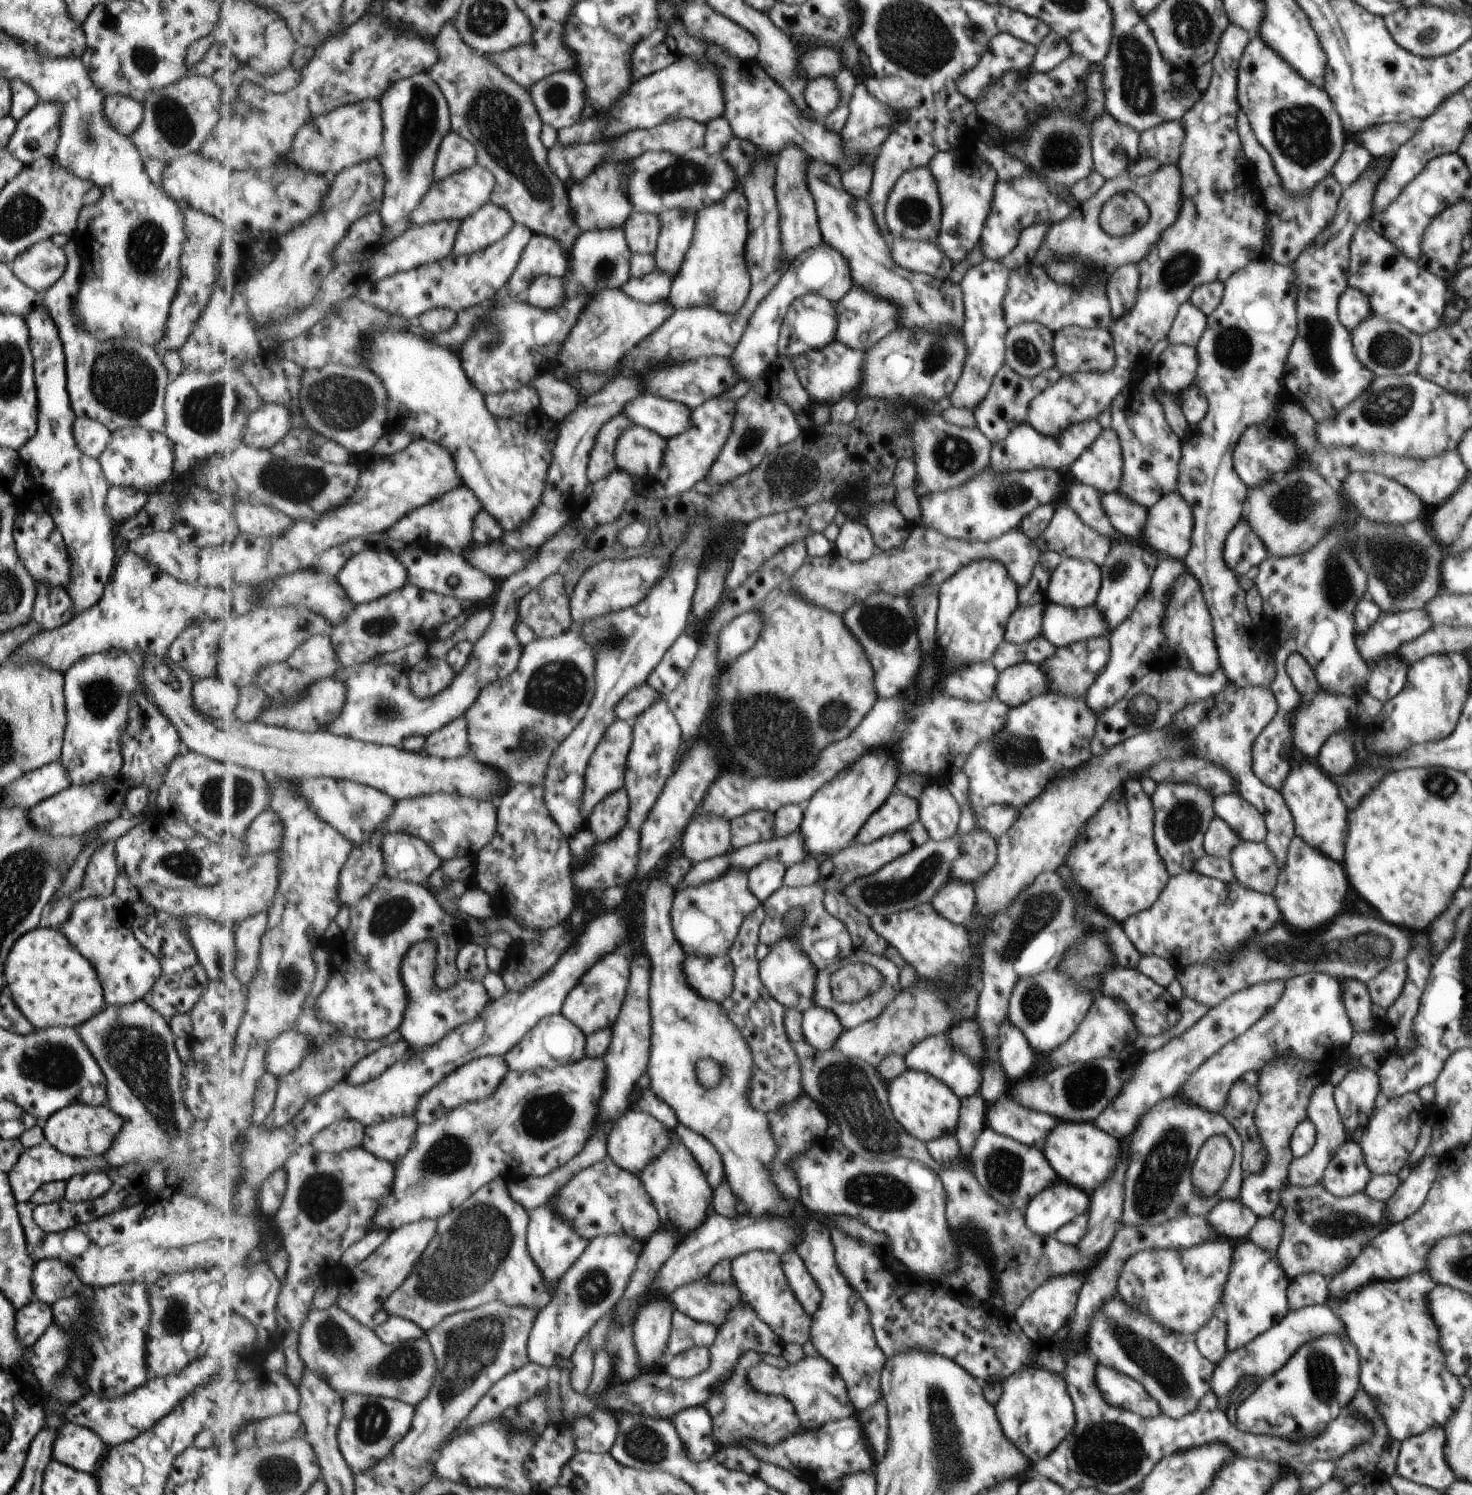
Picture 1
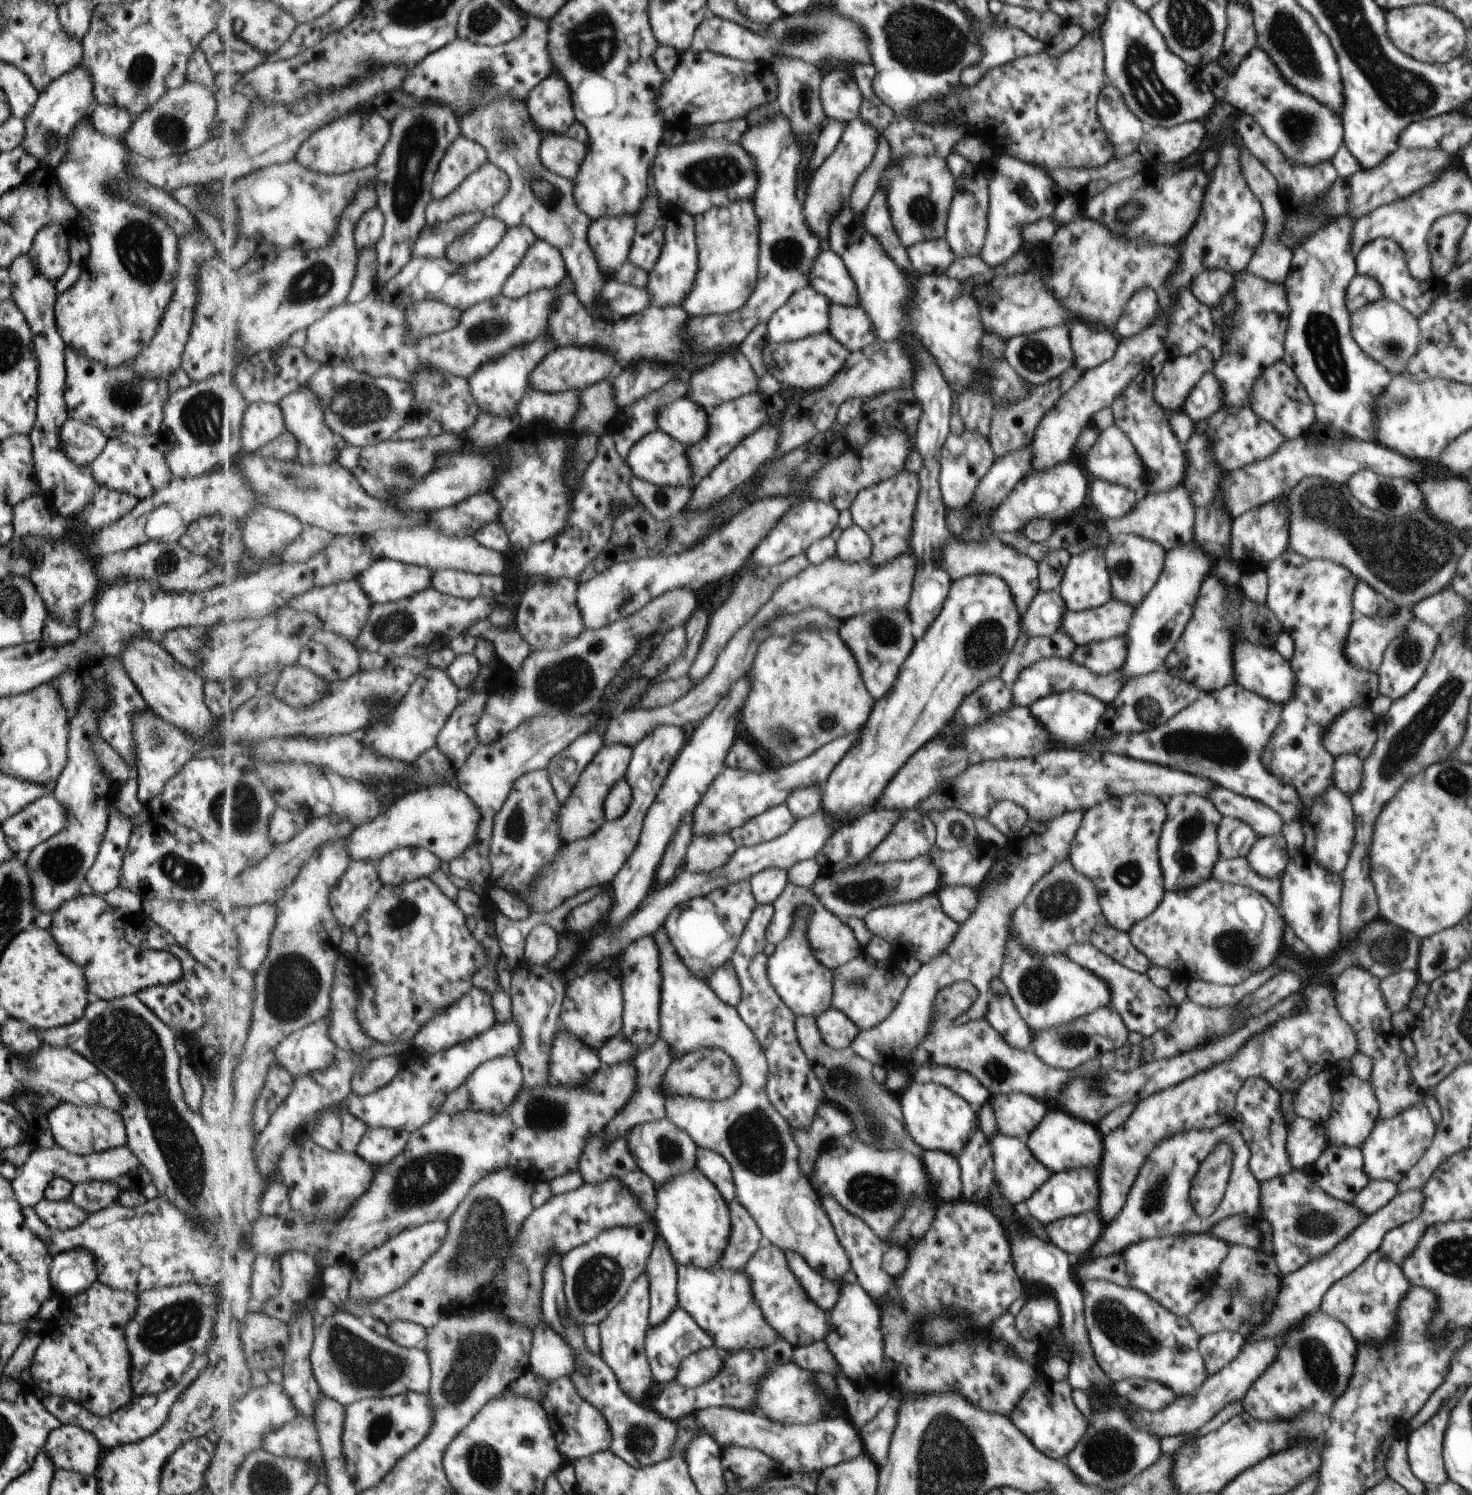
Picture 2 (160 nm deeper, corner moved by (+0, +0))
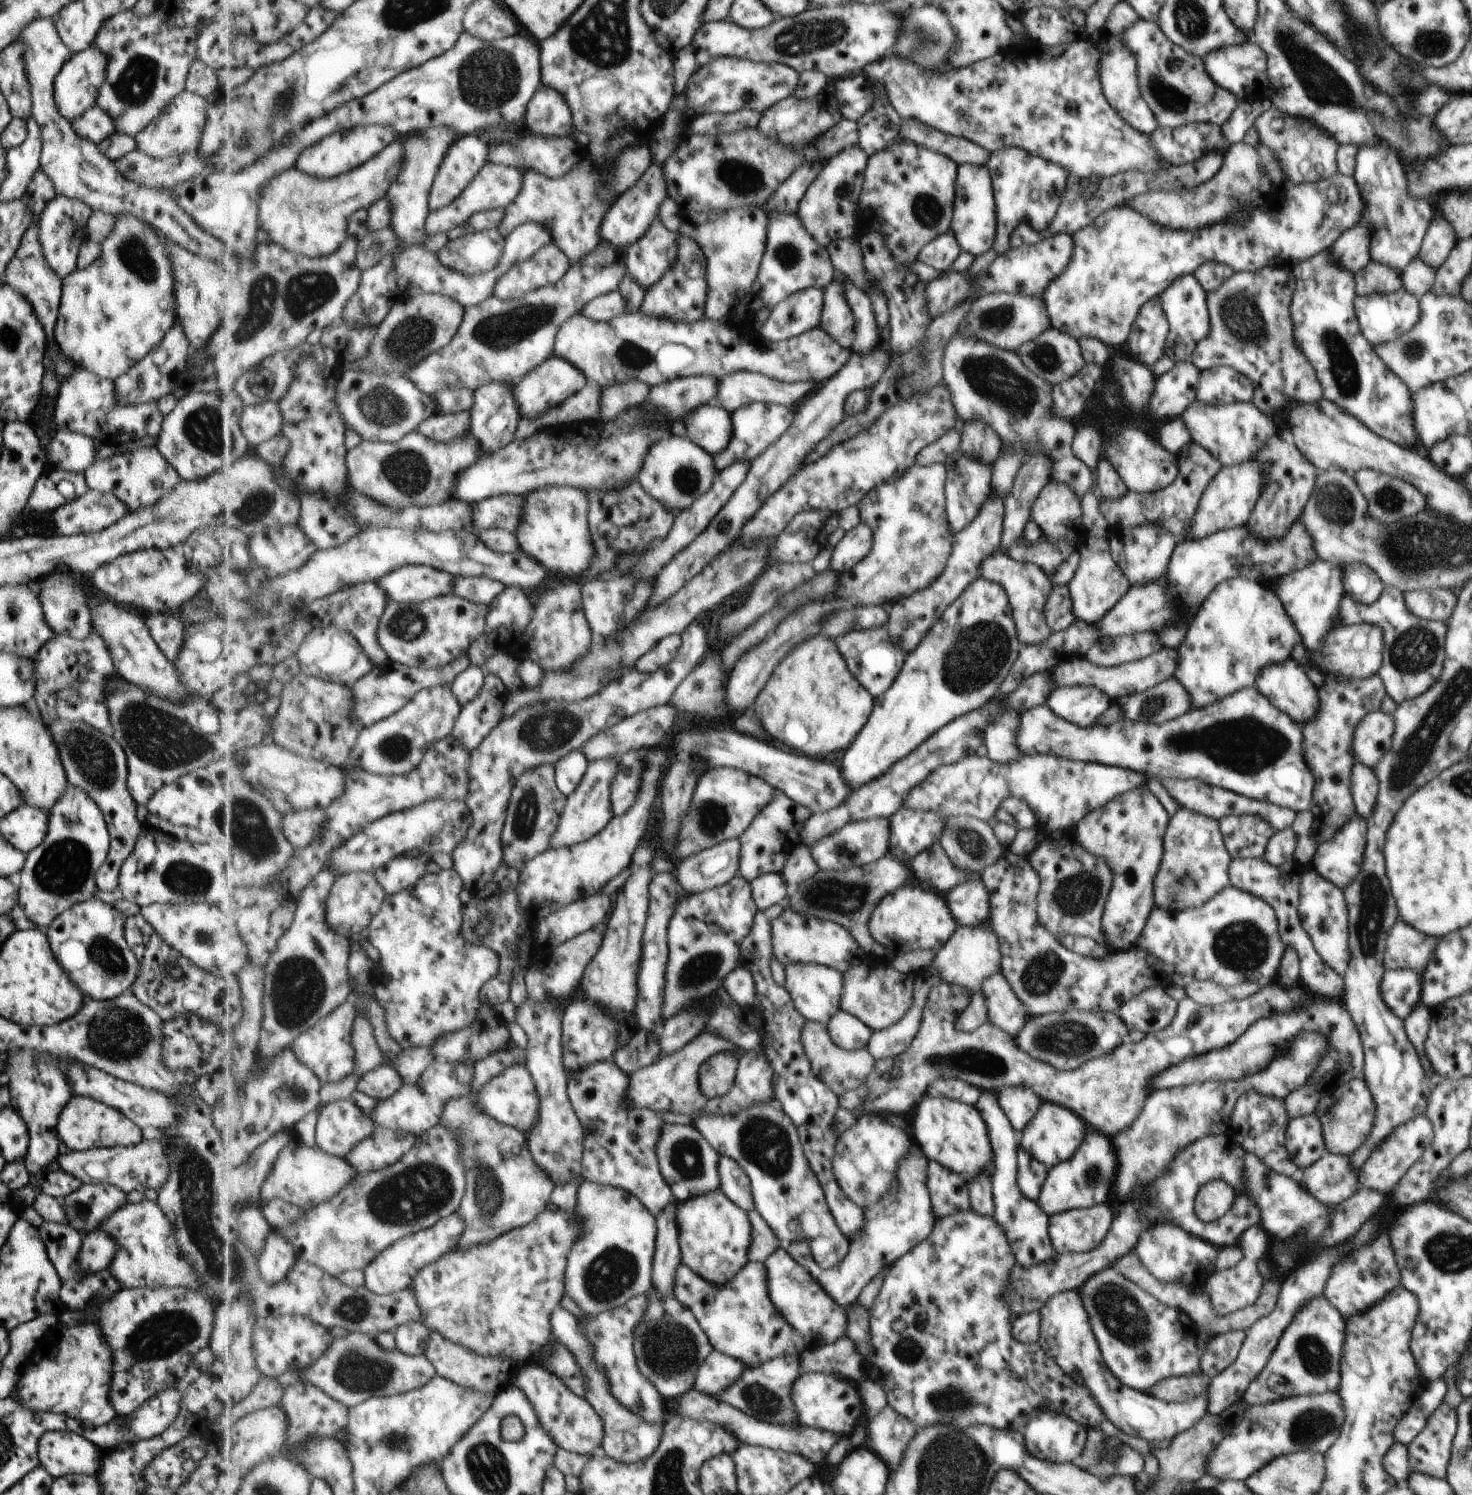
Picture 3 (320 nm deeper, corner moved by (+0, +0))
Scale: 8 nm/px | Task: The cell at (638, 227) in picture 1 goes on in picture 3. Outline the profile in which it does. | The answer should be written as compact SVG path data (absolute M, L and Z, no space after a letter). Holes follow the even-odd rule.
M659 218L655 219L647 234L634 242L628 249L627 266L628 272L634 279L645 289L649 290L671 270L674 264L678 261L679 239L681 234L679 231L667 230L663 226L663 222Z

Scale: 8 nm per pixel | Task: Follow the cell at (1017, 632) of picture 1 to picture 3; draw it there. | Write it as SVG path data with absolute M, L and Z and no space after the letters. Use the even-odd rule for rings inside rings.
M1067 585L1053 586L1044 605L1044 622L1051 632L1069 628L1075 621L1071 594Z

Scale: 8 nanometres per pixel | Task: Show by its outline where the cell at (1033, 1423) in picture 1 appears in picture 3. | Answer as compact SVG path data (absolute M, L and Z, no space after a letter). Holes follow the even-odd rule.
M1035 1411L1022 1430L1026 1451L1052 1463L1072 1463L1085 1448L1086 1427L1049 1411Z

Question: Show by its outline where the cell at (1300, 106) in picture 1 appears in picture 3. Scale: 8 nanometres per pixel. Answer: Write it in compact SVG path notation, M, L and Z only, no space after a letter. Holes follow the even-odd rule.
M1251 39L1238 45L1224 46L1201 58L1205 72L1217 86L1231 91L1239 103L1258 99L1259 91L1267 86L1266 53Z

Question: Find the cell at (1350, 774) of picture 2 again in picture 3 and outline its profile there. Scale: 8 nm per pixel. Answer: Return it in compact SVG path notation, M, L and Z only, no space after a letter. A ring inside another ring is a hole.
M1355 762L1352 769L1352 788L1350 790L1356 810L1355 814L1364 820L1371 817L1379 790L1378 778L1374 771L1359 762Z

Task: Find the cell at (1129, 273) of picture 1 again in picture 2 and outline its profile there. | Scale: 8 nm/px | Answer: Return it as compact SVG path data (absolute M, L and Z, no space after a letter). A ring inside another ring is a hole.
M1150 288L1139 289L1128 301L1114 334L1118 338L1133 337L1158 320L1158 298Z

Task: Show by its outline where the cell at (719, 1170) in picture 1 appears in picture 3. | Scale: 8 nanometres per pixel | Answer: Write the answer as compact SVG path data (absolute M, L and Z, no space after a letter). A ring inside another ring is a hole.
M722 1156L720 1159L720 1175L722 1176L720 1189L737 1206L743 1207L743 1210L748 1212L757 1210L750 1176L734 1158Z

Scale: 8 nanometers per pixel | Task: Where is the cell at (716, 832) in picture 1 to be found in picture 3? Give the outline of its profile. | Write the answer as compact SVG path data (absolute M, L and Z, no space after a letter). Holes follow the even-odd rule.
M733 839L687 857L675 872L684 893L694 895L733 881L739 875L741 860L742 842Z

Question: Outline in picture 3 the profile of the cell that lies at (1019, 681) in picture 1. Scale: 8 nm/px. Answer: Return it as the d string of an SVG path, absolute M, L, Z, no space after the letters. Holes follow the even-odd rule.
M1161 648L1157 653L1150 654L1136 661L1115 665L1114 667L1100 667L1089 662L1086 658L1076 658L1072 661L1059 662L1050 670L1052 680L1050 683L1057 687L1070 686L1094 686L1103 691L1111 700L1134 695L1138 692L1151 689L1158 682L1164 681L1172 676L1176 667L1176 650L1174 648Z

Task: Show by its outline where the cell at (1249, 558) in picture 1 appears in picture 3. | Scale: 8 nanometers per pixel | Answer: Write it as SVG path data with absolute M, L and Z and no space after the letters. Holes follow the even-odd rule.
M1278 432L1258 450L1253 462L1261 469L1263 486L1248 518L1247 530L1261 539L1282 537L1299 520L1306 502L1312 496L1317 468L1299 452L1293 442Z

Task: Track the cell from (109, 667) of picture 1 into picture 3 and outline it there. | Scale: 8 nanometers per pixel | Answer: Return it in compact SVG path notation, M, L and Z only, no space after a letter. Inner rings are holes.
M68 784L64 795L55 801L47 815L43 840L25 855L16 900L27 920L41 931L64 910L97 895L94 876L105 860L109 844L100 808L82 790Z

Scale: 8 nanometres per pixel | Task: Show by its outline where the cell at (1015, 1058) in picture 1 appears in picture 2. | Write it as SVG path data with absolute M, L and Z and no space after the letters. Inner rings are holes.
M998 976L990 985L990 991L989 1010L985 1016L987 1022L1002 1035L1008 1045L1022 1051L1030 1049L1033 1034Z

